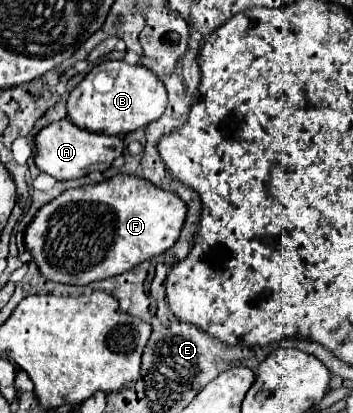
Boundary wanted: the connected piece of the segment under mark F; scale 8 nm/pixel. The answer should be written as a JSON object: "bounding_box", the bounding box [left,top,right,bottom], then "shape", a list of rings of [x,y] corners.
{"bounding_box":[25,175,187,285],"shape":[[[117,175],[97,185],[69,189],[43,205],[25,231],[25,247],[49,281],[89,285],[171,249],[179,239],[185,213],[187,207],[175,193],[153,187],[141,177]]]}

